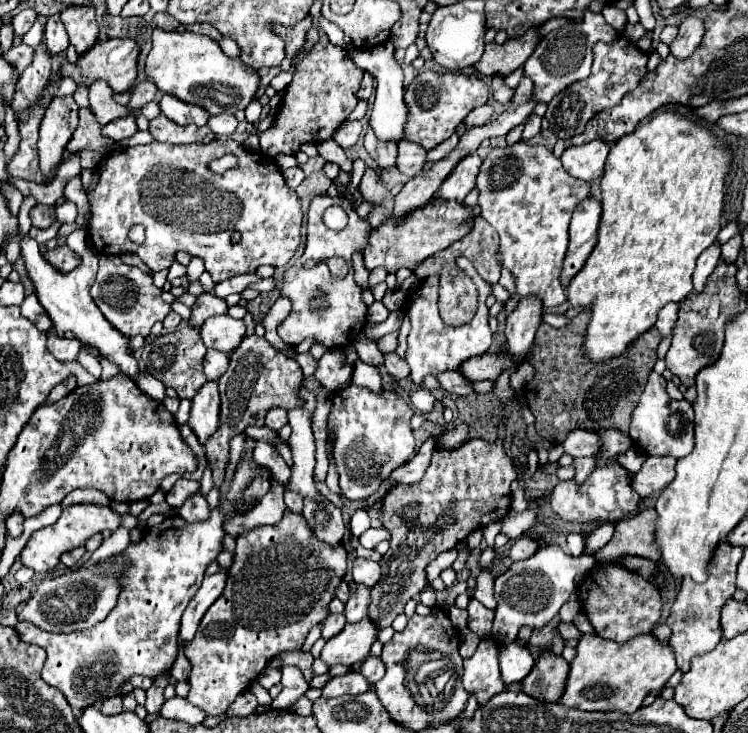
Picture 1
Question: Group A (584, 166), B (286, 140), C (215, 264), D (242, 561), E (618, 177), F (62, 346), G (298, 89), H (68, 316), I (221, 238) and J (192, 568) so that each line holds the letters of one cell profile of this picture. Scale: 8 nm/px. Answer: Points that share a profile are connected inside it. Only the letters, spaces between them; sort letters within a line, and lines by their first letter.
A
B G
C I
D
E
F
H
J

